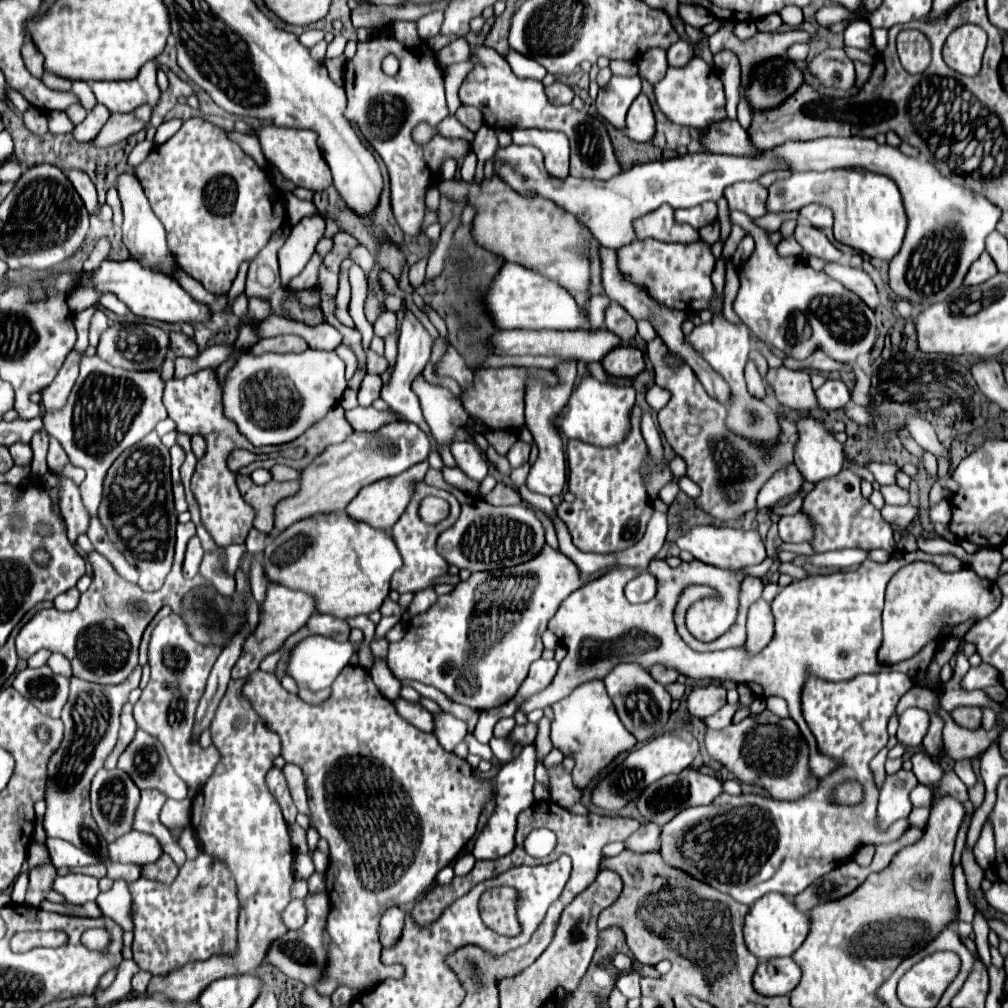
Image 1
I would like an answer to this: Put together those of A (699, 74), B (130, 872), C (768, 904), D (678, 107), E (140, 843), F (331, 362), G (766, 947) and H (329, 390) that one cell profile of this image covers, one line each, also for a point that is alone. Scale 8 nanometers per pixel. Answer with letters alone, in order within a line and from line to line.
A D
B
C G
E
F H

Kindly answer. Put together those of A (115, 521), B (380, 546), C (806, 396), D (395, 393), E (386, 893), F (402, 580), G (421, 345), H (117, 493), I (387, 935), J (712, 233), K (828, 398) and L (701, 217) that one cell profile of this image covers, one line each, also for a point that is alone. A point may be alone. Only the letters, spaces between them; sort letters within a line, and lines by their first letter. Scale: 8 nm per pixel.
A H
B
C
D G
E
F
I
J
K
L

